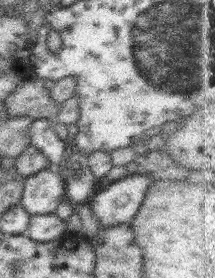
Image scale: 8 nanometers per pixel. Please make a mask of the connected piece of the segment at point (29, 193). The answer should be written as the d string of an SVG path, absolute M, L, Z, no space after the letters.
M47 167L24 179L24 188L20 201L30 215L50 214L55 212L61 202L66 201L65 194L65 180L61 171Z

